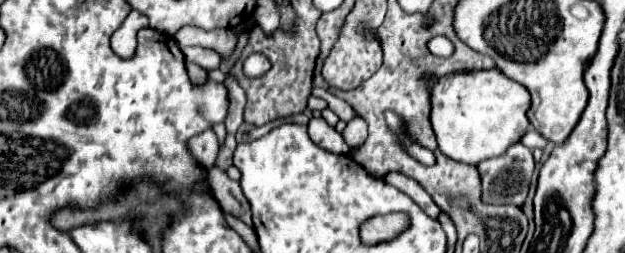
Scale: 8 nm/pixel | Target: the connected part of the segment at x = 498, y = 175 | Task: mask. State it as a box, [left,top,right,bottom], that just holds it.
[479,144,535,206]

